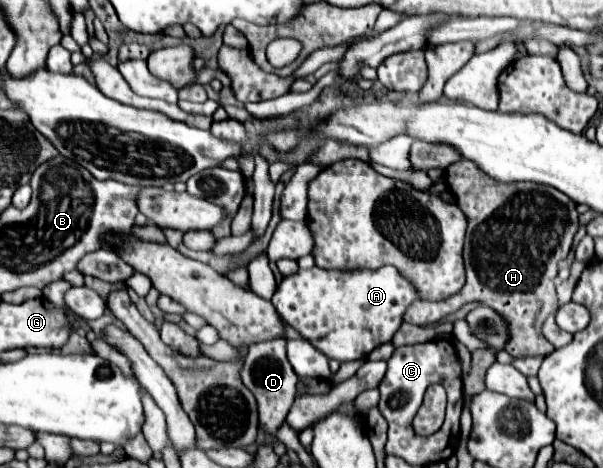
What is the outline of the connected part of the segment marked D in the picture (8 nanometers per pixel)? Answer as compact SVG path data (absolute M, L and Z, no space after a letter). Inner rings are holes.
M270 339L266 343L254 343L248 347L248 355L242 367L242 383L252 391L258 401L260 425L266 433L276 433L280 423L286 419L288 409L296 397L298 375L286 359L286 339Z

